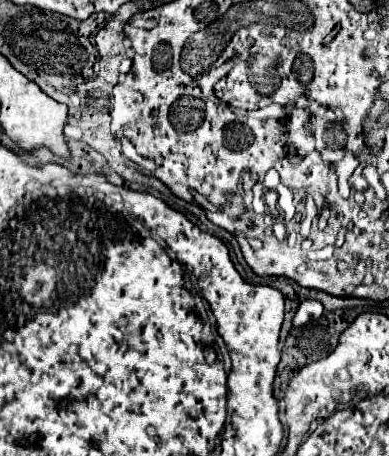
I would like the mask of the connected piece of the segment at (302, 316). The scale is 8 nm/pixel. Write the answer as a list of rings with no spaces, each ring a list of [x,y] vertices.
[[[304,300],[300,306],[298,306],[298,310],[296,310],[296,314],[294,314],[294,328],[298,328],[298,326],[304,326],[304,324],[308,324],[310,320],[318,320],[320,316],[322,316],[322,312],[324,312],[324,308],[322,308],[322,304],[318,302],[318,300]]]

